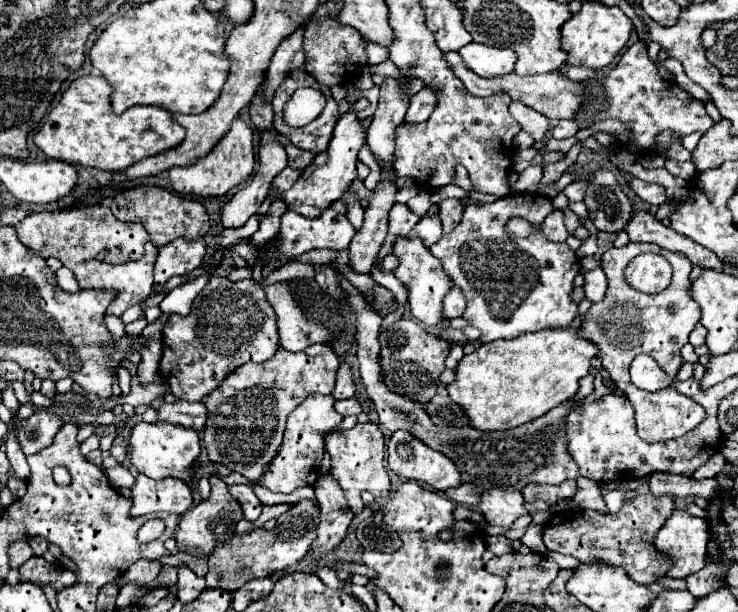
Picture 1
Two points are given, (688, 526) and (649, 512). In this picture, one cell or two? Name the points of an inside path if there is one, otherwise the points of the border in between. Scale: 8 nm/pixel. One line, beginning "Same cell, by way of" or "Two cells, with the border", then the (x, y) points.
Two cells, with the border (672, 563), (665, 553), (660, 553), (655, 548), (654, 539), (656, 538), (656, 533), (664, 526), (664, 523), (666, 523), (675, 510)

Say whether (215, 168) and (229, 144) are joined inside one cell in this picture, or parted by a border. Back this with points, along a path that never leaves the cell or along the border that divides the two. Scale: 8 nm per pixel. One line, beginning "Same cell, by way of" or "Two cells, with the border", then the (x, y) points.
Same cell, by way of (219, 154)

